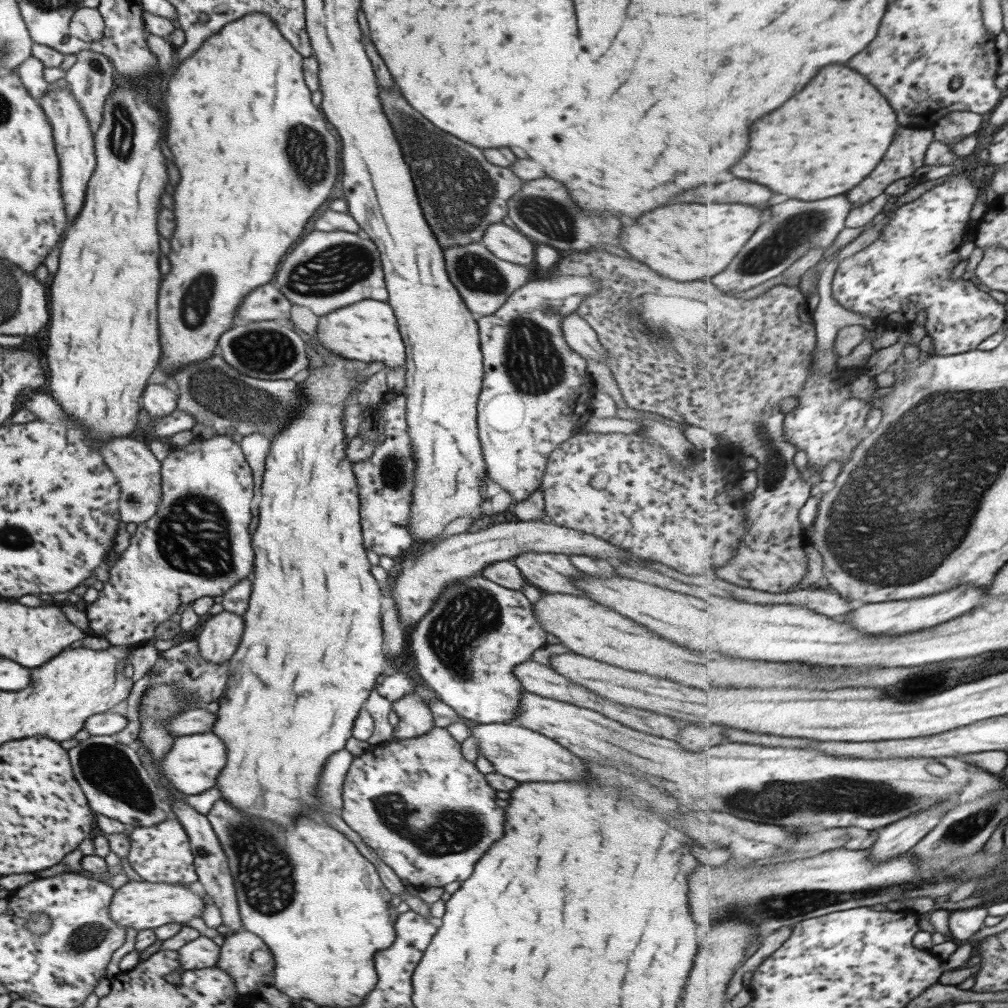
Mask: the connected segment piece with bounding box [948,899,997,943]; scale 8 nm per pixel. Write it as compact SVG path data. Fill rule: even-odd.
M991 899L978 908L972 907L951 911L948 918L948 926L953 940L957 943L966 941L970 938L972 933L975 933L976 930L979 931L984 923L982 917L987 915L987 905L995 903L997 902L994 902L994 899Z

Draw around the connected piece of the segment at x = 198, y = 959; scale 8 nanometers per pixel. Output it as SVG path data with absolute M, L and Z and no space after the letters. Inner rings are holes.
M200 935L177 952L180 966L184 970L202 970L216 967L218 957L220 957L220 946L210 938Z

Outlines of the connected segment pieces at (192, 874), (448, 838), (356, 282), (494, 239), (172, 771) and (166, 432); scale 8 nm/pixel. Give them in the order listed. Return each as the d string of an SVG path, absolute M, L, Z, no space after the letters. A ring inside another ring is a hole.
M173 815L148 827L138 827L129 835L131 840L128 862L130 868L145 881L151 883L165 882L168 884L194 884L199 880L195 871L194 855L190 841L180 821Z
M446 727L431 728L424 736L408 738L408 740L391 740L388 744L371 747L362 755L355 757L350 765L343 784L343 807L338 812L344 822L358 832L362 840L376 852L380 860L394 870L401 880L408 880L409 884L419 888L444 887L450 882L465 881L471 874L478 859L490 848L492 842L500 840L504 836L504 812L496 805L496 790L487 783L486 775L480 773L474 763L467 761L460 752L460 742L456 742L448 733Z
M314 229L301 238L280 262L276 286L291 303L306 306L318 316L361 300L387 302L389 299L377 246L369 238L345 230L318 232ZM328 272L332 272L332 276Z
M503 222L485 228L481 242L498 259L522 266L528 266L535 259L535 242Z
M214 733L188 734L174 739L172 750L163 758L163 774L173 787L186 796L200 794L217 783L221 770L227 763L227 752L224 742Z
M142 408L139 410L139 415L142 416L144 426L159 437L173 436L178 434L178 432L182 432L182 430L191 430L197 424L190 413L178 408L169 415L164 415L159 419L153 419L147 410Z

